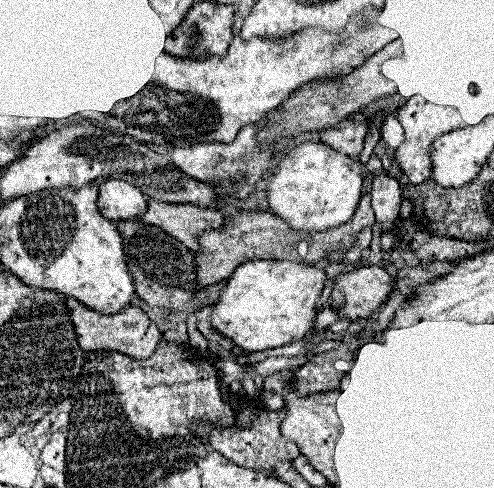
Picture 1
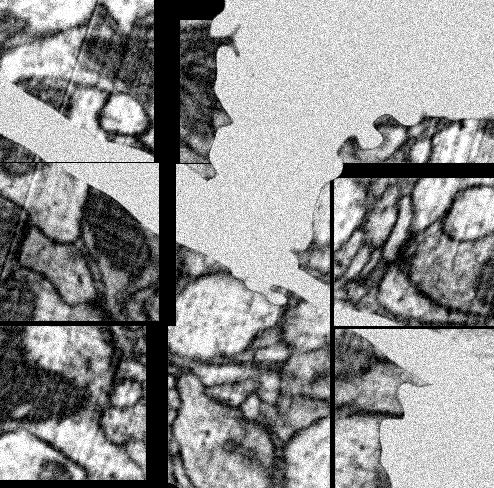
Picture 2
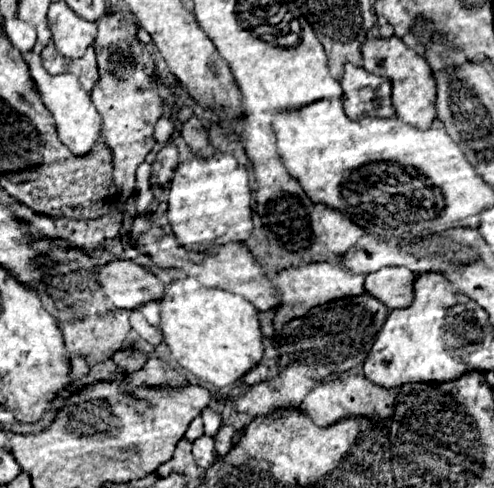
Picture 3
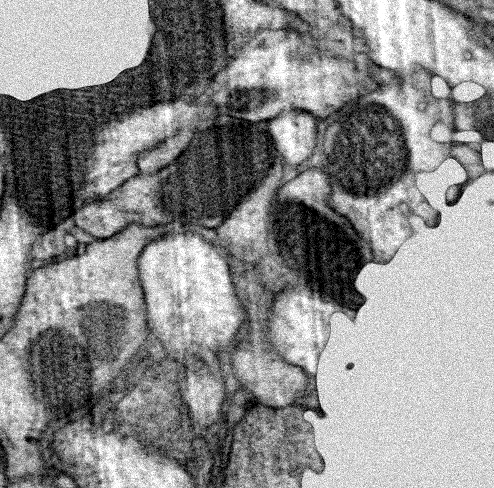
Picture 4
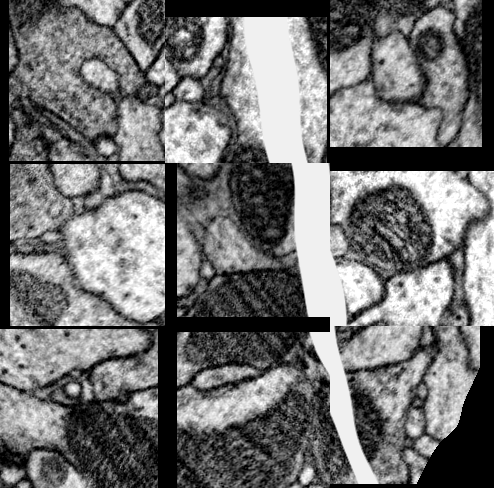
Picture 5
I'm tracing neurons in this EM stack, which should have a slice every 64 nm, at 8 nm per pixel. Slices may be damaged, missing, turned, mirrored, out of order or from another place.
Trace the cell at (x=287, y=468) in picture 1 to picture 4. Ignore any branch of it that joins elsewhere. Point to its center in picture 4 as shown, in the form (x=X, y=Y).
(x=222, y=165)

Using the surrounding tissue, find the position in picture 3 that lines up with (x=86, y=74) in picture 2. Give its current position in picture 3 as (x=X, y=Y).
(x=450, y=278)

